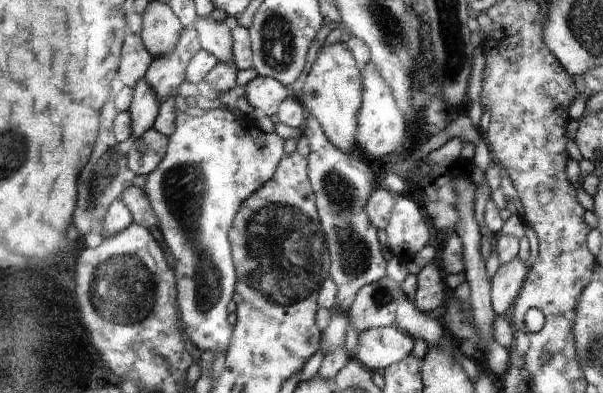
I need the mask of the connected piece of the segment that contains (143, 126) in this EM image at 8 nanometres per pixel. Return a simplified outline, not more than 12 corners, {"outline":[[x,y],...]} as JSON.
{"outline":[[148,78],[130,111],[134,137],[155,126],[163,104]]}

